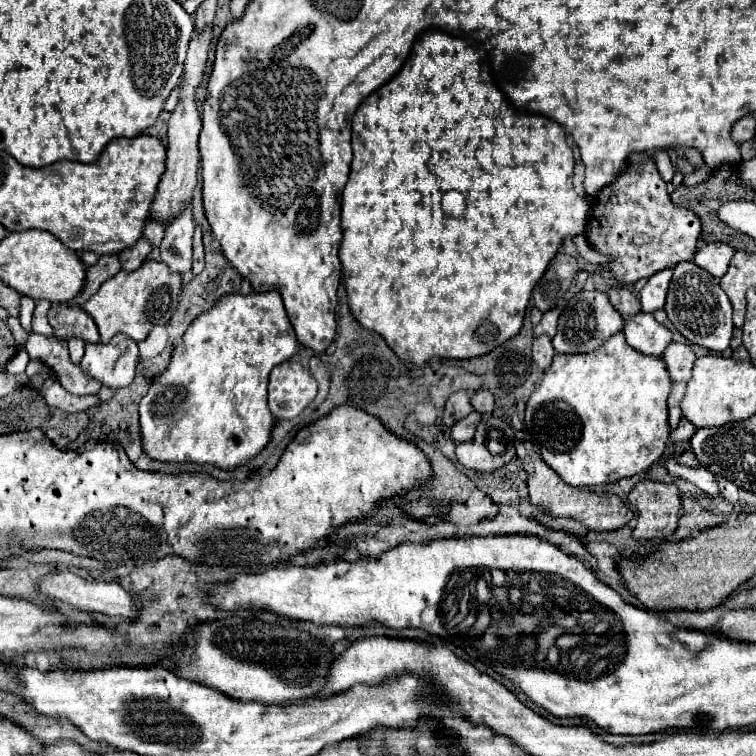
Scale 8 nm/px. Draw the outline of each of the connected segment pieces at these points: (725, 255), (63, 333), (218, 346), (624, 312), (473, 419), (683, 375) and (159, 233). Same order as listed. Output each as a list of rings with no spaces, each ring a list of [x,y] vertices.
[[[706,243],[694,253],[694,263],[714,277],[722,277],[730,265],[734,249],[726,243]]]
[[[78,305],[50,307],[48,319],[50,319],[50,325],[52,325],[56,337],[64,337],[64,339],[78,337],[78,339],[84,339],[86,343],[100,341],[98,327],[96,327],[94,319]]]
[[[278,291],[224,295],[212,309],[194,319],[182,337],[182,345],[174,349],[166,371],[152,381],[148,393],[142,397],[140,435],[144,453],[156,461],[200,463],[220,469],[236,469],[256,457],[268,445],[274,427],[266,401],[268,375],[272,367],[290,359],[296,349],[298,341]]]
[[[610,287],[606,291],[610,303],[614,305],[614,309],[618,309],[618,313],[628,319],[632,313],[640,313],[640,301],[638,297],[632,293],[632,289],[628,287]]]
[[[472,411],[466,419],[458,421],[458,423],[452,427],[452,431],[450,431],[452,441],[454,441],[454,443],[470,441],[470,439],[474,437],[474,433],[476,433],[476,427],[478,427],[480,419],[482,419],[482,415],[480,415],[480,413],[476,413],[476,411]]]
[[[672,343],[662,355],[672,381],[688,381],[692,377],[692,365],[696,361],[694,351],[686,343]]]
[[[148,221],[144,227],[144,236],[152,243],[153,247],[159,247],[164,236],[164,225],[157,221]]]

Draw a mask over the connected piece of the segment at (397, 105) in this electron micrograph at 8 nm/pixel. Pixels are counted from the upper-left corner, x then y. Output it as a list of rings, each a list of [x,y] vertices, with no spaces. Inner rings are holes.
[[[428,29],[426,33],[422,33],[414,47],[412,47],[412,53],[408,57],[408,61],[402,65],[400,73],[396,73],[396,77],[392,77],[388,83],[384,83],[378,91],[374,91],[372,95],[368,95],[360,107],[356,109],[354,117],[352,117],[352,149],[354,149],[354,159],[352,159],[352,171],[350,171],[350,179],[346,183],[346,189],[342,193],[342,219],[340,219],[340,227],[342,227],[342,243],[340,243],[340,261],[342,261],[342,269],[344,269],[344,283],[346,283],[346,291],[348,291],[348,299],[350,299],[350,309],[354,313],[354,317],[360,321],[362,327],[370,329],[370,331],[376,331],[380,333],[386,343],[394,349],[394,353],[404,359],[404,361],[410,361],[410,363],[416,363],[416,365],[422,365],[426,363],[430,357],[452,357],[452,359],[466,359],[466,357],[478,357],[478,355],[484,355],[484,353],[490,353],[494,347],[502,345],[504,341],[508,341],[510,337],[514,337],[520,327],[522,327],[522,319],[524,319],[524,313],[526,313],[526,305],[530,301],[530,295],[532,295],[532,289],[534,285],[538,283],[538,279],[544,275],[550,259],[556,255],[562,239],[566,235],[578,235],[584,231],[584,221],[588,219],[588,201],[578,197],[574,187],[572,187],[572,167],[574,167],[574,157],[572,157],[572,149],[568,147],[566,143],[566,133],[562,127],[558,127],[558,123],[550,117],[544,117],[544,115],[538,115],[538,113],[526,113],[526,111],[516,111],[514,105],[510,105],[510,101],[506,99],[506,95],[496,87],[492,75],[490,75],[490,69],[488,69],[488,51],[482,43],[472,43],[472,41],[460,41],[458,37],[450,37],[438,29]],[[448,191],[458,191],[464,195],[466,199],[466,213],[464,217],[448,217],[444,215],[442,211],[442,195],[448,193]]]

